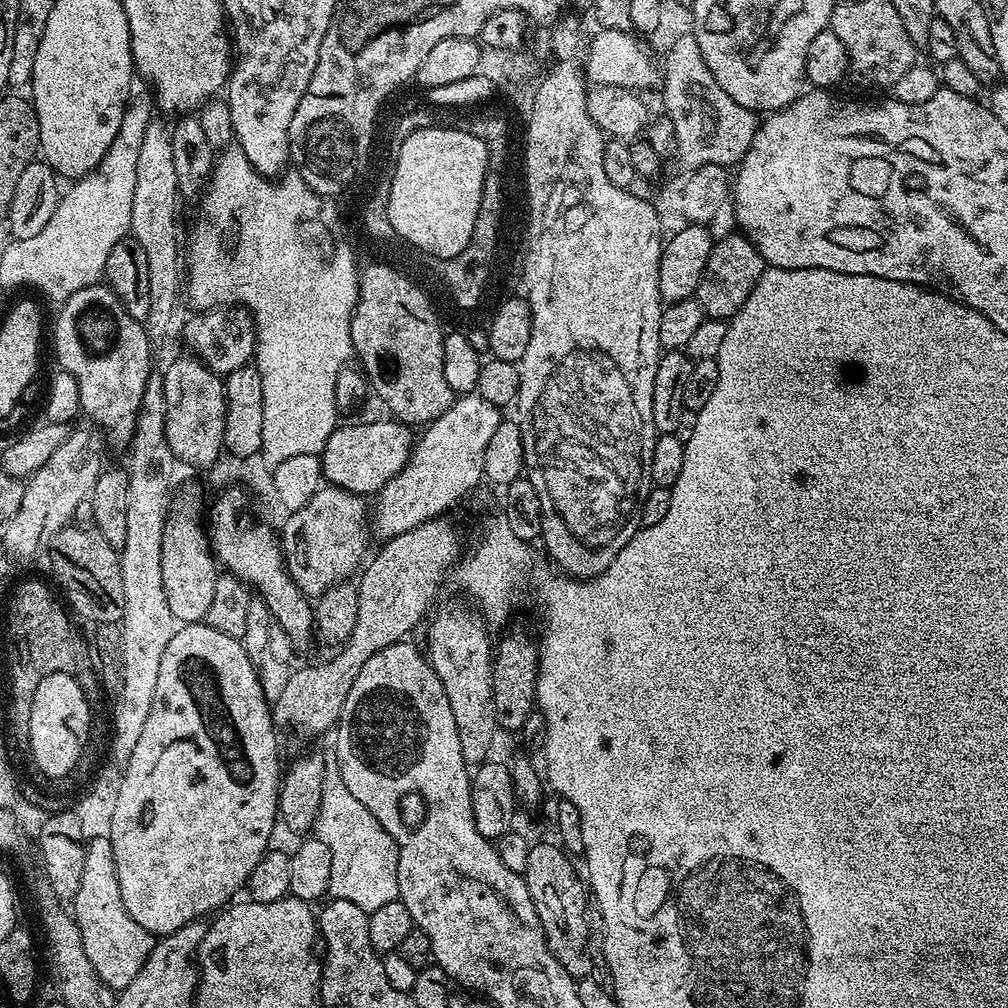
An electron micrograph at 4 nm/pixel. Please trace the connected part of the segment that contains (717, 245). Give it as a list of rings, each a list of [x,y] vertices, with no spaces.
[[[732,230],[729,236],[724,236],[713,243],[710,250],[710,258],[706,262],[706,270],[702,274],[702,282],[698,286],[694,299],[700,303],[705,317],[710,320],[726,320],[729,321],[732,315],[738,310],[742,310],[742,302],[746,302],[746,298],[750,298],[750,294],[754,290],[754,286],[764,277],[766,265],[762,254],[754,247],[752,241],[739,231]]]

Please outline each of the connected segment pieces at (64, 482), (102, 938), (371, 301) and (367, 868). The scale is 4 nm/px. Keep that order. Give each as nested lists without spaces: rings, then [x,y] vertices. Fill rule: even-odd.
[[[73,431],[68,441],[33,476],[27,477],[20,508],[16,516],[3,529],[3,547],[9,557],[32,560],[36,551],[45,543],[44,531],[59,529],[73,519],[78,502],[89,499],[96,480],[100,477],[102,463],[100,452],[92,448],[92,440],[84,432]],[[44,540],[44,541],[43,541]]]
[[[111,835],[96,836],[86,843],[86,859],[82,870],[82,883],[78,894],[70,902],[70,911],[76,918],[76,925],[82,934],[82,946],[90,966],[98,974],[105,989],[119,990],[130,986],[138,970],[150,958],[157,937],[148,932],[126,910],[122,902],[122,890],[118,886],[118,870],[114,862],[114,846]]]
[[[372,264],[359,273],[360,297],[352,311],[352,350],[360,359],[362,369],[371,391],[381,396],[381,405],[388,407],[393,417],[409,426],[427,426],[452,405],[454,394],[446,386],[446,374],[442,374],[442,346],[445,329],[440,329],[441,317],[436,315],[427,300],[417,291],[412,277],[395,272],[388,264]]]
[[[328,750],[325,760],[325,778],[322,782],[320,809],[317,811],[314,836],[326,844],[333,859],[327,895],[333,900],[354,902],[366,913],[398,899],[398,850],[394,838],[386,834],[382,822],[346,790],[335,751]]]

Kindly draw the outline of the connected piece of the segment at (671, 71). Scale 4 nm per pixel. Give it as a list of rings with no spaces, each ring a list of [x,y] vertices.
[[[695,33],[682,34],[673,42],[662,62],[662,70],[662,110],[672,122],[674,156],[679,164],[685,170],[693,170],[708,164],[727,167],[739,163],[756,133],[757,113],[738,105],[718,85],[702,58]]]

